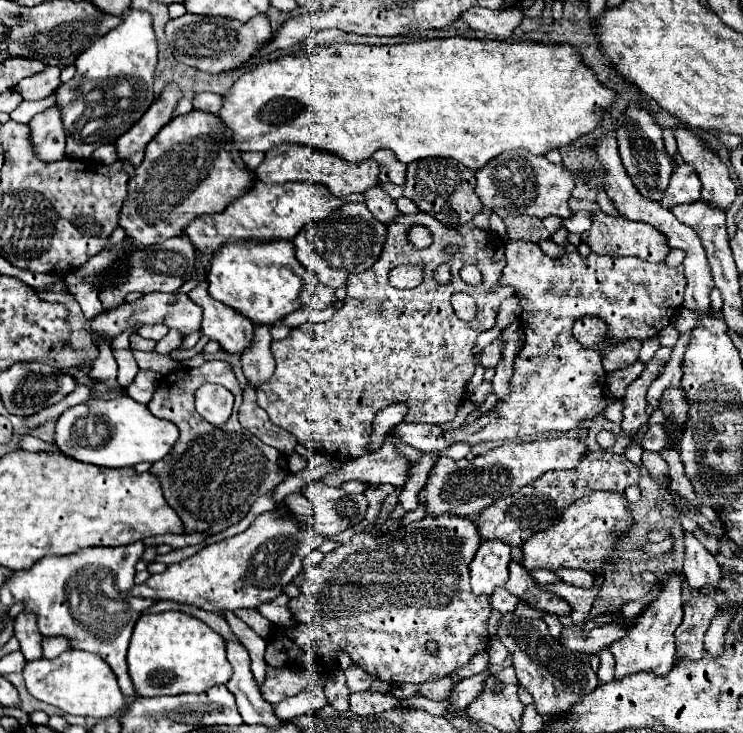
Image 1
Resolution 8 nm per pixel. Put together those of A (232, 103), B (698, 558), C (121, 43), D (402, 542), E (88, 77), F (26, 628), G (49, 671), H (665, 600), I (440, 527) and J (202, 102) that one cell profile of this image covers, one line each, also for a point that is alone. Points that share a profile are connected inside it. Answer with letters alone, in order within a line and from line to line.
A
B
C E
D I
F
G
H
J

